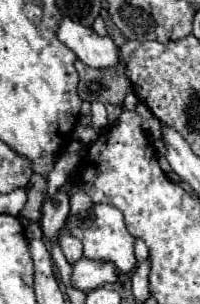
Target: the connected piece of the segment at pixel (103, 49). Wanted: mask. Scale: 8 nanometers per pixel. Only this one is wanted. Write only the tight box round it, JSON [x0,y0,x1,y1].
[57,18,121,68]

